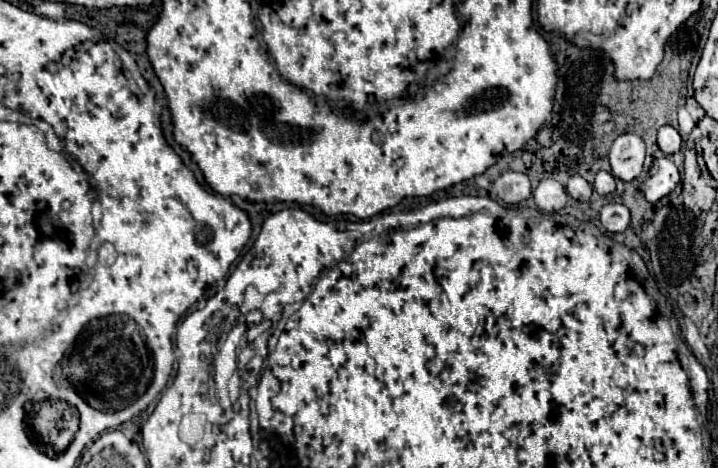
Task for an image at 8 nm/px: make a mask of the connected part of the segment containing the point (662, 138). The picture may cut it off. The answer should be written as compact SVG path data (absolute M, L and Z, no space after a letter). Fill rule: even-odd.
M662 126L662 128L658 130L658 146L660 146L660 150L662 150L664 154L674 154L674 152L678 152L680 146L682 146L682 138L680 138L678 130L672 128L672 126Z

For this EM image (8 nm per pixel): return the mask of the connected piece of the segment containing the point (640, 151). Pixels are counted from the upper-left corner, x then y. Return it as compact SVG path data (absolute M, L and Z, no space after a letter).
M620 134L610 148L610 166L612 174L620 180L634 180L642 172L646 146L644 140L636 134Z

